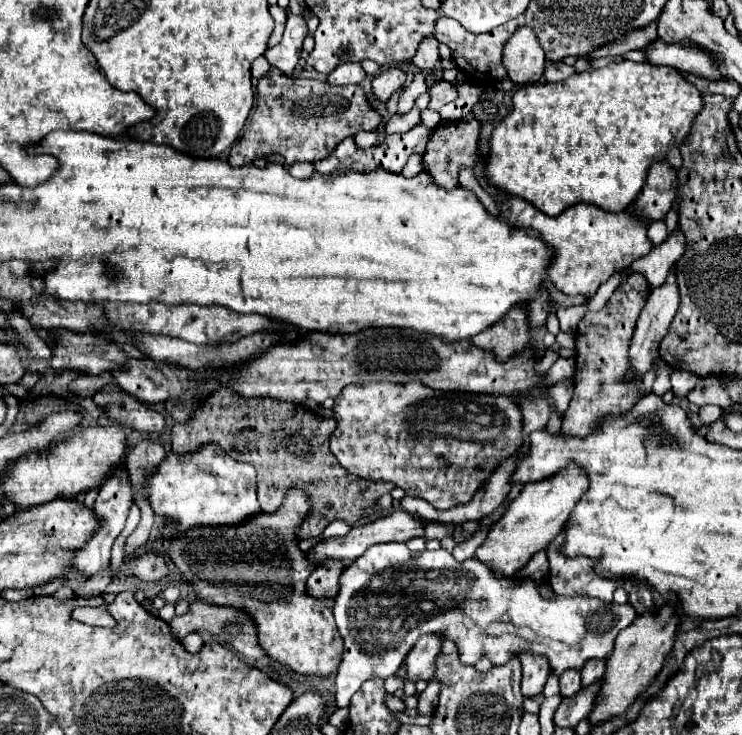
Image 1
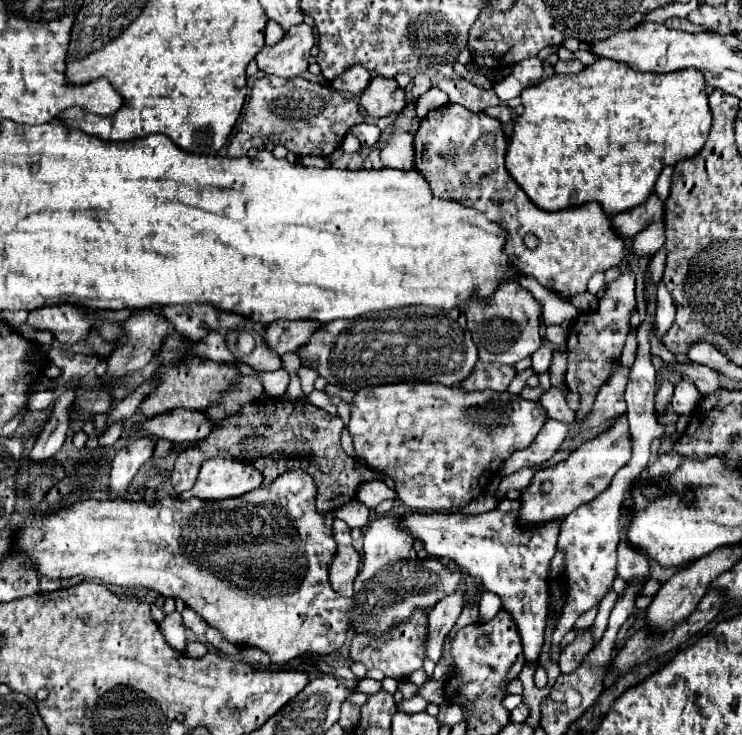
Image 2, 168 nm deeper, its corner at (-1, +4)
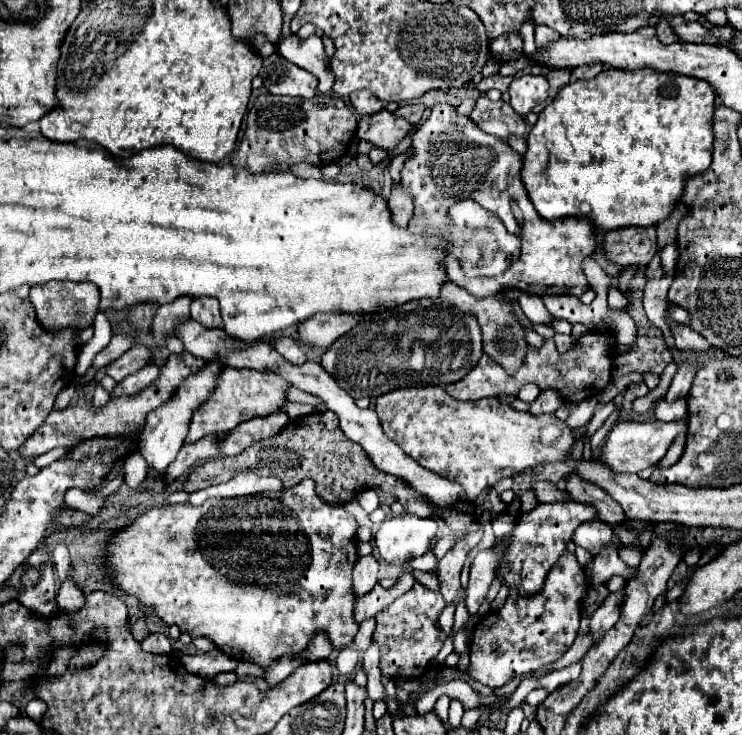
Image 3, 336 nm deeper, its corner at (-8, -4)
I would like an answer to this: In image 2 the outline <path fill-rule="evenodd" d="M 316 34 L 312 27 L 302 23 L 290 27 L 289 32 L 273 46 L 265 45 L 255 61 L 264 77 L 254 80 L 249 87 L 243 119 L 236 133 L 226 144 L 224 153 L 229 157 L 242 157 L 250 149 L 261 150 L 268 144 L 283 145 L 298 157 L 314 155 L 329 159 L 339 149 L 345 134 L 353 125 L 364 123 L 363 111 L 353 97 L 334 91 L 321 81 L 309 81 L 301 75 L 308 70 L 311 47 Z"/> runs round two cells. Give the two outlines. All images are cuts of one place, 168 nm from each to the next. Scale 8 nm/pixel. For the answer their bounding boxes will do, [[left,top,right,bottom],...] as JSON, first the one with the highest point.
[[255,23,316,79],[224,75,364,159]]

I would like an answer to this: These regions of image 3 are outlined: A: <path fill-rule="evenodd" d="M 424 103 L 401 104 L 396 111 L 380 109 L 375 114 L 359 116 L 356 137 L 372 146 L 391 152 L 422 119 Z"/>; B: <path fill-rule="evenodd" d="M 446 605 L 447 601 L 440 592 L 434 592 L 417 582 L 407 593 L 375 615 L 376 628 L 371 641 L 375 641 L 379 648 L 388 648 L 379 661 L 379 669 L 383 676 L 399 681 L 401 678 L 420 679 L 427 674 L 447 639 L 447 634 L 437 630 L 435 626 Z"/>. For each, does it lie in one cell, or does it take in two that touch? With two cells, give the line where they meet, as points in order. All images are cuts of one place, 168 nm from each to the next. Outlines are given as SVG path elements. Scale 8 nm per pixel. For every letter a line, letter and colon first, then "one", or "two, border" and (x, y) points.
A: two, border (394, 113), (402, 116), (413, 126)
B: one

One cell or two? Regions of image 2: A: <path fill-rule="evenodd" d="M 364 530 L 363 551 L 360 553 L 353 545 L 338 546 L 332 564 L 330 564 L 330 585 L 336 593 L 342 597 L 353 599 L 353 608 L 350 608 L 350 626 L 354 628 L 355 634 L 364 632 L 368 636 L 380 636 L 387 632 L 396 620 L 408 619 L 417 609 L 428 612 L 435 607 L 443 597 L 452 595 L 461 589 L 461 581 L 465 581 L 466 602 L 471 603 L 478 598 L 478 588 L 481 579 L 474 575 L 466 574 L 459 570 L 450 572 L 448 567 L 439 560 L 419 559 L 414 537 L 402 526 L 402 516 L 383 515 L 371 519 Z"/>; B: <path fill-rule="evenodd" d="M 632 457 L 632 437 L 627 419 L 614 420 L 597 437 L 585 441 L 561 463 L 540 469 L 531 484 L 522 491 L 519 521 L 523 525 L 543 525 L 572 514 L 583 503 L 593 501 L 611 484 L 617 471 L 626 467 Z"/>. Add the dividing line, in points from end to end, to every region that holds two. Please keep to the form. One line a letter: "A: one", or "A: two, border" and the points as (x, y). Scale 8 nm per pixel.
A: two, border (362, 553), (361, 565), (353, 579), (352, 598)
B: one

